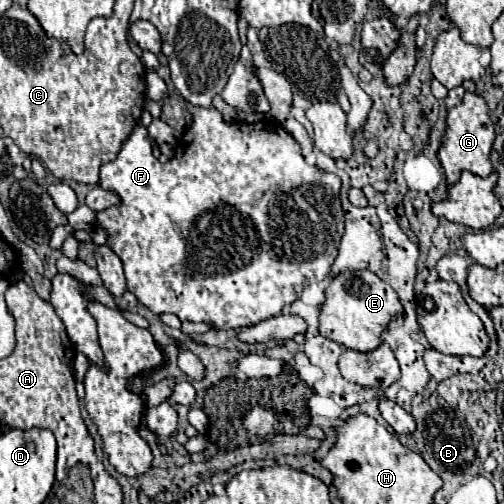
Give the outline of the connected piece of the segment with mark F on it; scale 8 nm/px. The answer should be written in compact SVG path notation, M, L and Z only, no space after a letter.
M187 102L187 108L193 114L193 124L185 130L183 138L179 140L173 160L169 160L167 164L161 164L159 160L155 160L151 154L151 140L147 132L139 132L135 126L131 136L123 142L123 148L117 154L117 158L101 168L101 186L105 190L117 192L121 196L121 204L111 206L105 212L99 212L97 214L99 226L107 230L109 234L107 246L121 258L125 266L129 290L153 314L171 312L171 314L177 314L181 322L213 322L215 328L223 328L223 330L253 326L261 320L281 314L283 308L291 306L307 286L323 282L325 276L329 274L329 268L337 258L337 248L343 236L343 222L345 222L341 200L339 200L341 178L337 174L323 172L317 166L307 164L301 156L301 148L295 142L295 138L289 132L285 132L283 126L277 124L275 120L261 120L255 124L225 122L221 112L213 106L197 108Z

